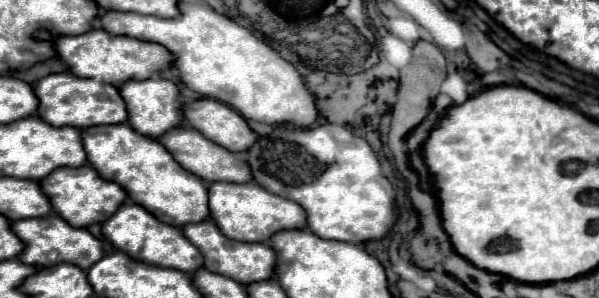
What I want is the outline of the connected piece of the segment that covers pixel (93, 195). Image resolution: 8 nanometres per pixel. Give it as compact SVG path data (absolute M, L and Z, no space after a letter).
M84 164L80 168L58 168L40 180L40 186L50 198L54 210L62 214L62 218L66 218L66 222L70 222L74 228L88 228L92 224L106 222L106 218L110 218L110 214L114 214L114 210L118 210L118 206L122 206L128 198L122 186L104 180L90 164Z

